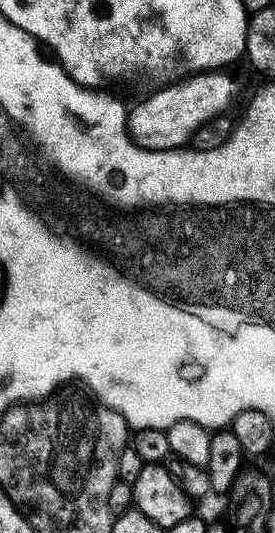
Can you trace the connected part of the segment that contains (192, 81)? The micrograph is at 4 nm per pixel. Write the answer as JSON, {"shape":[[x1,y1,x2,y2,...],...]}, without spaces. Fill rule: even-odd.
{"shape":[[210,70,200,74,190,74,176,82,169,83,152,91,150,98,145,98,137,107,130,109,127,114,127,125,129,134,138,146,144,150,180,150,188,147,192,143,194,136,212,118,222,117,225,110,233,102,233,97,237,94,237,86,233,83,233,78,229,72,221,70]]}

